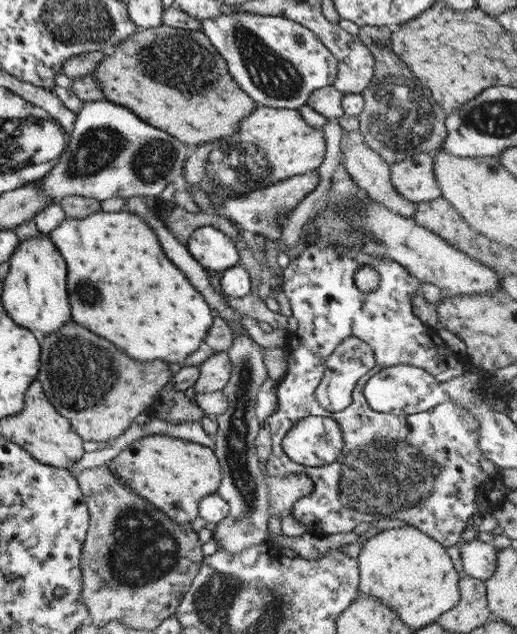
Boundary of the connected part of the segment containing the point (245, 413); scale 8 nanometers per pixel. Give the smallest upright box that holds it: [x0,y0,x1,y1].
[212,332,271,555]

